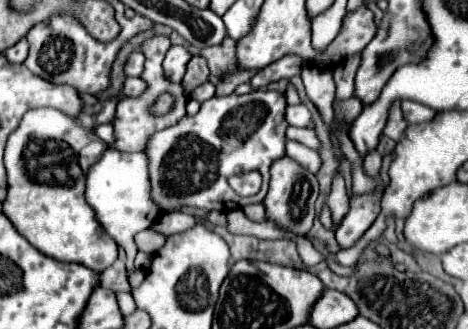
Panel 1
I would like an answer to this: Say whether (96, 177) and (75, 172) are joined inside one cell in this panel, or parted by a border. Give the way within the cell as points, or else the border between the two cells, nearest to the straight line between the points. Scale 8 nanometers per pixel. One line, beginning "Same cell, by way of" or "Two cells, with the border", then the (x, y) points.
Two cells, with the border (94, 163), (86, 173), (84, 197), (86, 198), (86, 203), (93, 210), (103, 232)

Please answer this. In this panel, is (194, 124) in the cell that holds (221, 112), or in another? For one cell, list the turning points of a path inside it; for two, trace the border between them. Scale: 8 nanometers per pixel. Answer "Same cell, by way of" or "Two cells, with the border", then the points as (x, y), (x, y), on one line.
Same cell, by way of (207, 124)

